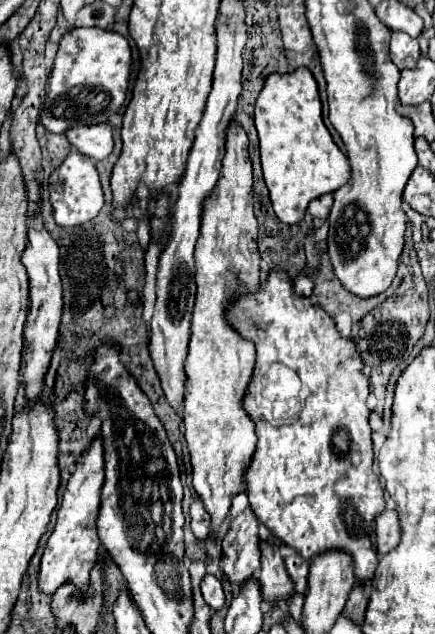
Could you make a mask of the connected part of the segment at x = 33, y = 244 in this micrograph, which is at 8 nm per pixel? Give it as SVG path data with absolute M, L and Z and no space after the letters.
M30 228L28 238L30 238L30 244L28 244L26 252L22 254L22 264L26 268L28 282L30 282L30 308L28 308L28 316L26 316L26 324L24 324L24 344L26 344L24 396L30 404L34 404L42 390L44 376L48 372L52 352L54 352L56 340L58 340L58 326L60 326L60 316L62 316L62 282L60 282L60 274L58 274L58 246L52 240L52 236L44 230L34 232Z

